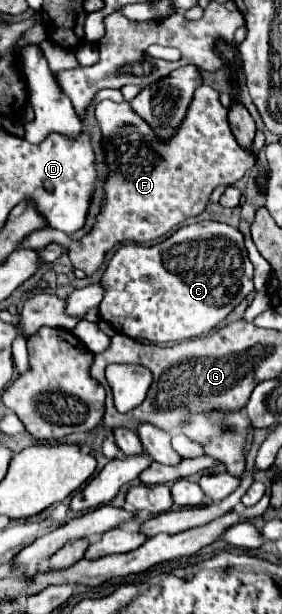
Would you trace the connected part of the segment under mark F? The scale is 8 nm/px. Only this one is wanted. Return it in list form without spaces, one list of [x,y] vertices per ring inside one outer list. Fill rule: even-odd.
[[[212,86],[196,88],[184,124],[166,144],[156,142],[152,128],[132,112],[128,102],[116,104],[102,100],[96,104],[96,118],[104,134],[102,144],[110,174],[104,184],[106,200],[94,230],[76,242],[64,232],[45,226],[22,242],[24,248],[32,250],[43,249],[50,243],[68,244],[68,256],[74,268],[84,270],[88,276],[98,270],[114,244],[124,240],[146,244],[168,234],[180,222],[198,216],[206,208],[212,190],[220,184],[238,182],[258,162],[258,152],[265,145],[265,136],[259,130],[252,152],[236,142],[228,124],[228,110],[220,104],[218,90]]]

